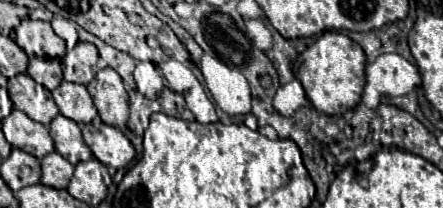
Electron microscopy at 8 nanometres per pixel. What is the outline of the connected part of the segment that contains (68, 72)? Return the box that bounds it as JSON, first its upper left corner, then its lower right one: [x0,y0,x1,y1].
[62,41,98,85]

